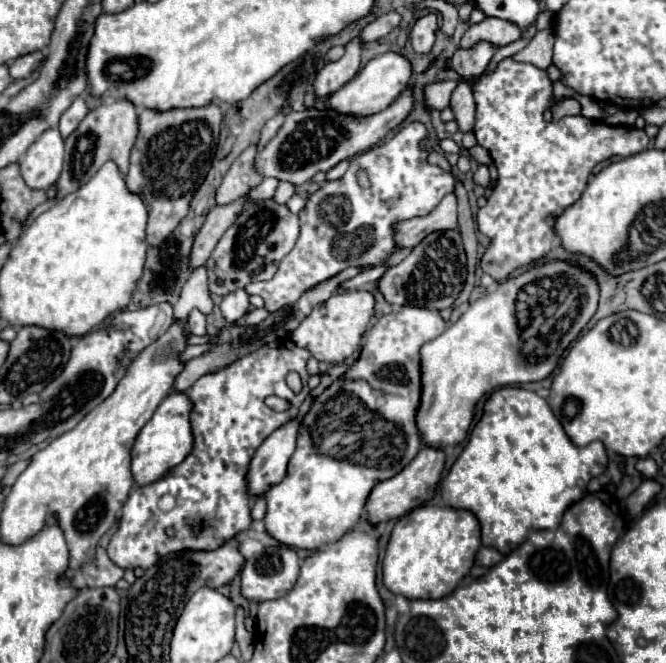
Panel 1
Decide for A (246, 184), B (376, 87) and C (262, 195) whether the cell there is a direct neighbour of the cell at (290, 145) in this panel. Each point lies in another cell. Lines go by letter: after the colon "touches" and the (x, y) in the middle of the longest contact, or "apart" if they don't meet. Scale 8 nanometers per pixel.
A: touches (254, 166)
B: touches (357, 116)
C: touches (272, 176)

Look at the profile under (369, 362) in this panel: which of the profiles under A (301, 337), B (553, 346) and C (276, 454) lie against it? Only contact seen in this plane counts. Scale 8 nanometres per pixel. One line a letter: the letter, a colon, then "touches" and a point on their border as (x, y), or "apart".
A: touches (363, 338)
B: touches (419, 383)
C: touches (289, 459)

